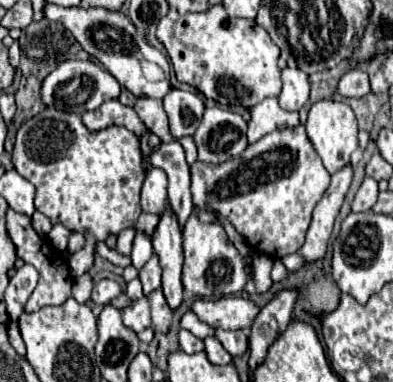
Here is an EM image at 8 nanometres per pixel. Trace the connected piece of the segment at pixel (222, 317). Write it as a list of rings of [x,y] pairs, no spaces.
[[[222,297],[216,301],[198,299],[192,311],[208,325],[222,329],[242,329],[248,331],[260,311],[256,303],[242,297]]]

